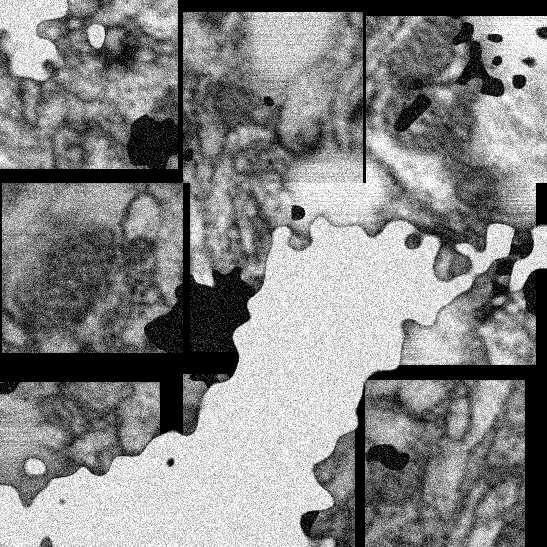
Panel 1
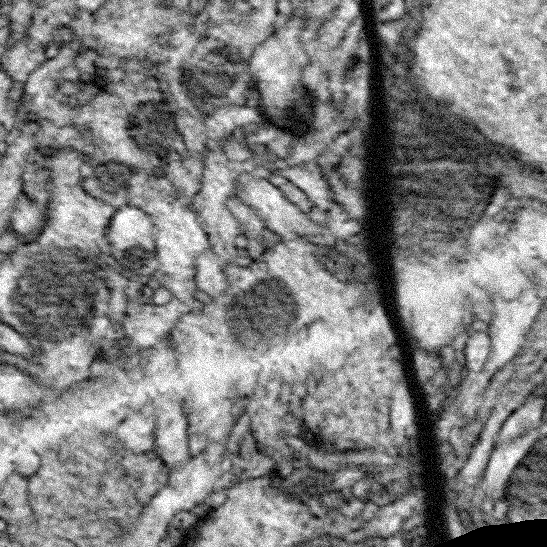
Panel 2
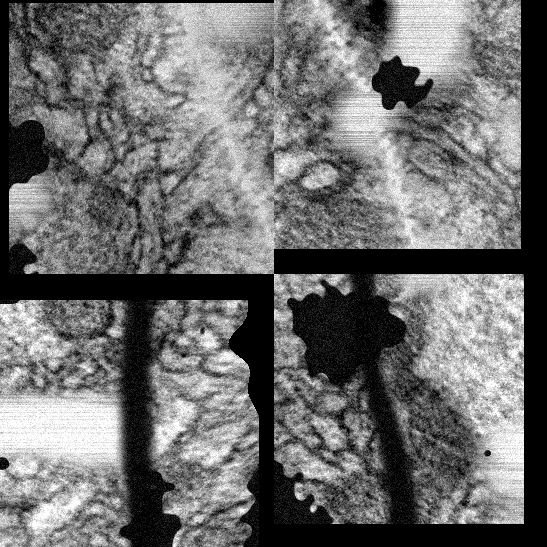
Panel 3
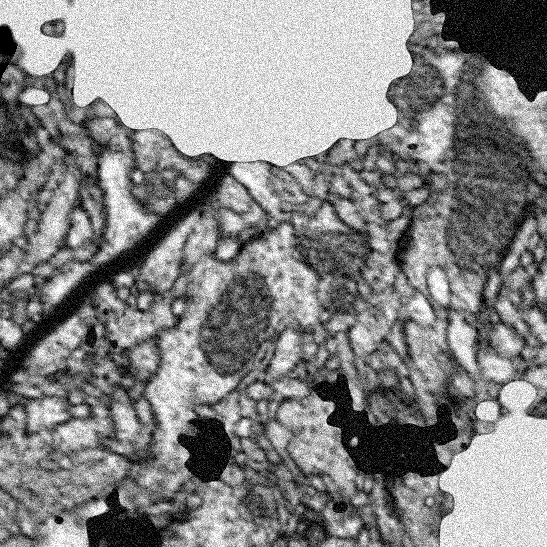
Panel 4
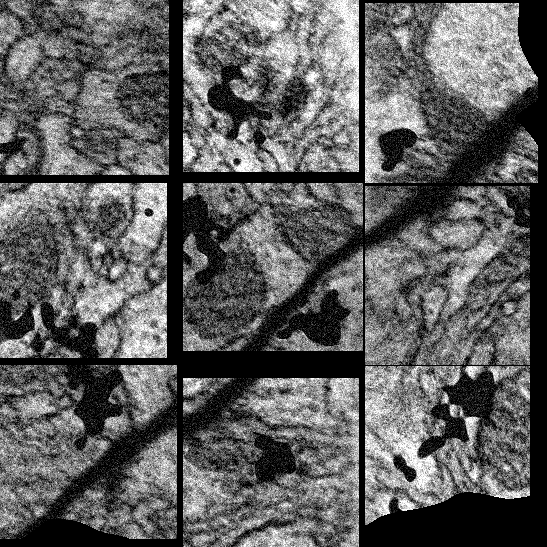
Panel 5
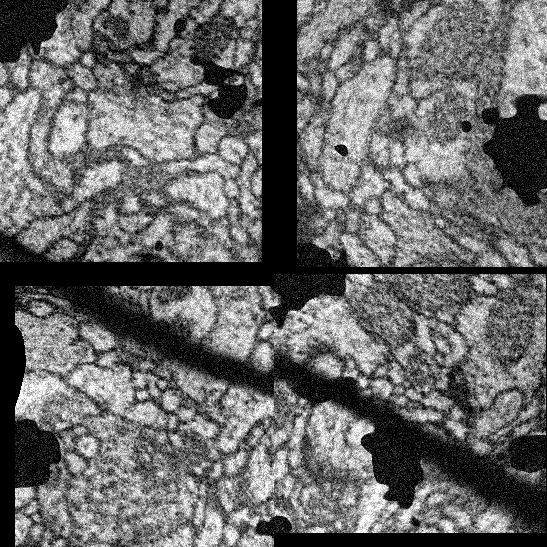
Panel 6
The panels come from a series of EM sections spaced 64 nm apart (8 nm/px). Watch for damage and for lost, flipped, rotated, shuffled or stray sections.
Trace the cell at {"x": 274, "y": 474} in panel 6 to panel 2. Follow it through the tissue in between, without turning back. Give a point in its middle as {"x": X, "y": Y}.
{"x": 265, "y": 426}

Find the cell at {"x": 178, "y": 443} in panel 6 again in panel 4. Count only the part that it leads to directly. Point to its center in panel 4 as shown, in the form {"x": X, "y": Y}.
{"x": 77, "y": 434}

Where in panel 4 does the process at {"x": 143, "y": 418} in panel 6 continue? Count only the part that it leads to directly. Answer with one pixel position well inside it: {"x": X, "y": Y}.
{"x": 44, "y": 414}

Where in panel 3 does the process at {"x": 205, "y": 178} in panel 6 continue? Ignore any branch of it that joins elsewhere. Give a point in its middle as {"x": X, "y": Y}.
{"x": 462, "y": 129}

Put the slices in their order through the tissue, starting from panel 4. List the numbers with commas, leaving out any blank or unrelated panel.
4, 5, 2, 1, 3, 6

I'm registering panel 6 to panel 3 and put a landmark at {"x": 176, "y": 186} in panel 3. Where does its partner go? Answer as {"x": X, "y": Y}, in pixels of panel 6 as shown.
{"x": 234, "y": 474}

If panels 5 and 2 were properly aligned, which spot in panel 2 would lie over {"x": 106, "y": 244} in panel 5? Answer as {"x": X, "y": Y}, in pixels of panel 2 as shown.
{"x": 141, "y": 280}

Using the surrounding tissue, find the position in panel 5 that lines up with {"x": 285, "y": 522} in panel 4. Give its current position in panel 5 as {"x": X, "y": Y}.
{"x": 248, "y": 472}

